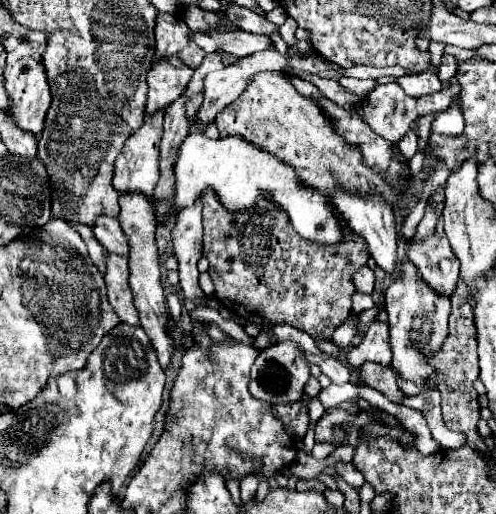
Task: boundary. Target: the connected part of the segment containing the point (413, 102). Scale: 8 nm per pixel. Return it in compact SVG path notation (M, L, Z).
M451 81L449 87L443 87L439 93L433 93L433 95L427 95L427 97L409 97L405 95L405 91L399 87L399 83L387 83L387 85L377 85L371 95L367 95L365 99L361 99L361 107L359 107L359 115L361 119L381 137L385 137L387 141L393 141L397 143L409 129L411 129L411 123L421 117L421 115L427 115L427 113L435 113L433 109L437 111L443 111L445 107L449 107L451 99L457 97L461 91L459 83Z

